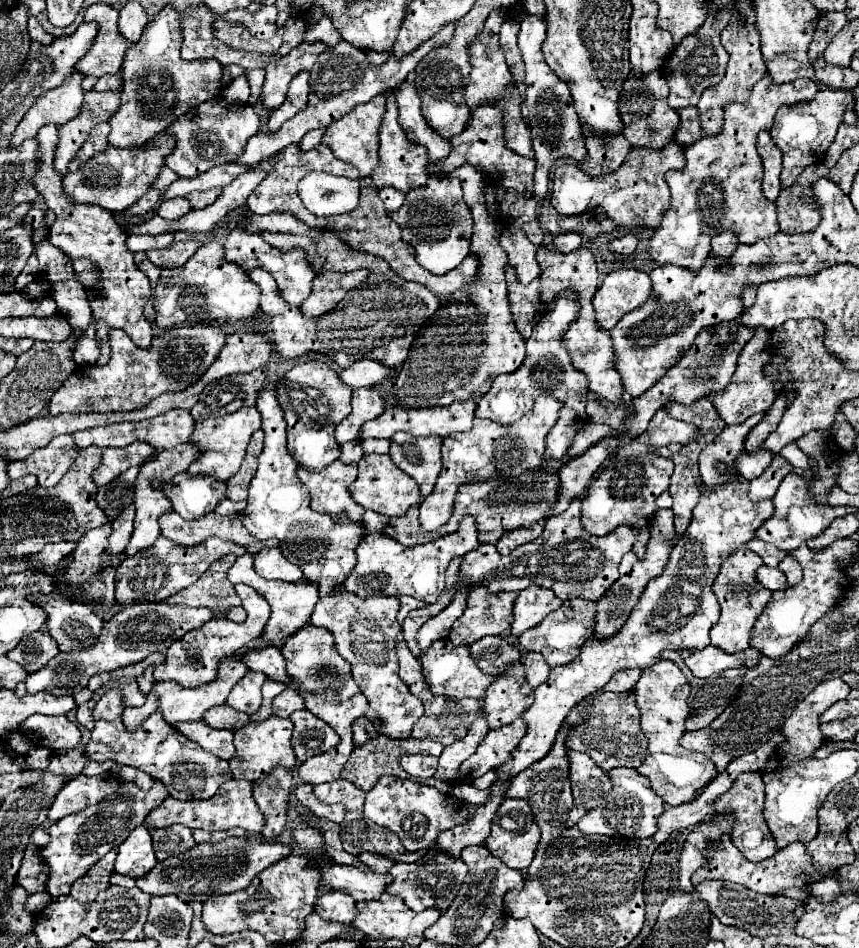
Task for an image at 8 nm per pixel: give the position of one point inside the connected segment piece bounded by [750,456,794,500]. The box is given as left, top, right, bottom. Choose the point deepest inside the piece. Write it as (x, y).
(765, 486)

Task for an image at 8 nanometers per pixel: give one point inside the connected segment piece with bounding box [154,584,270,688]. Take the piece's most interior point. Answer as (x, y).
(193, 660)

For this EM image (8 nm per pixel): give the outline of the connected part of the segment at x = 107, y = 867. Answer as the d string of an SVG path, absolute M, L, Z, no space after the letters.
M110 850L106 854L106 858L102 858L92 870L90 874L86 874L82 880L74 882L72 890L70 890L70 896L72 898L78 898L80 902L90 902L96 898L98 892L106 890L110 884L108 884L108 878L110 874L114 872L114 860L116 860L116 850Z

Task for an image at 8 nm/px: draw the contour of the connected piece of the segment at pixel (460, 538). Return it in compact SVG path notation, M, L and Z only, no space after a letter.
M464 516L456 534L442 536L434 542L406 548L392 538L386 538L380 532L368 532L366 538L358 544L356 556L358 562L352 572L342 582L340 590L358 594L360 598L372 596L414 596L426 604L432 604L446 586L446 568L452 558L466 556L468 552L480 546L476 538L476 522L472 516Z

